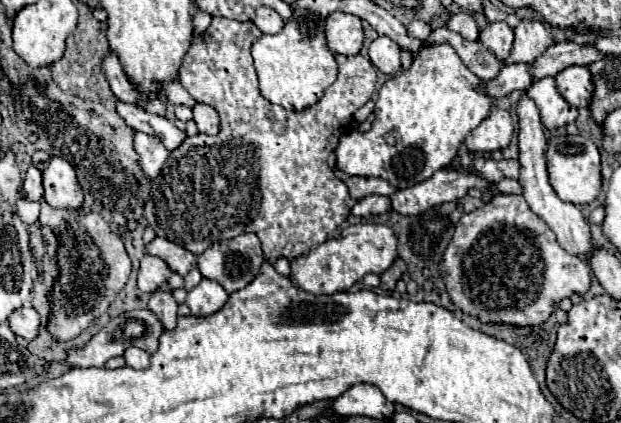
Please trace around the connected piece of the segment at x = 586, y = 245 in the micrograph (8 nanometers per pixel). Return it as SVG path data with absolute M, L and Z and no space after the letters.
M524 94L518 104L516 104L516 114L518 114L518 124L520 124L520 130L518 130L518 162L520 162L520 186L522 186L522 196L526 198L530 210L534 214L538 214L550 228L552 232L556 234L560 246L570 252L570 254L578 254L582 258L588 258L590 256L590 250L592 250L592 234L590 234L590 228L588 228L588 222L584 220L582 212L574 206L574 204L568 204L568 202L562 202L556 192L552 190L550 182L548 182L548 172L546 172L546 134L544 134L544 126L540 122L540 110L538 106L534 104L534 100Z

